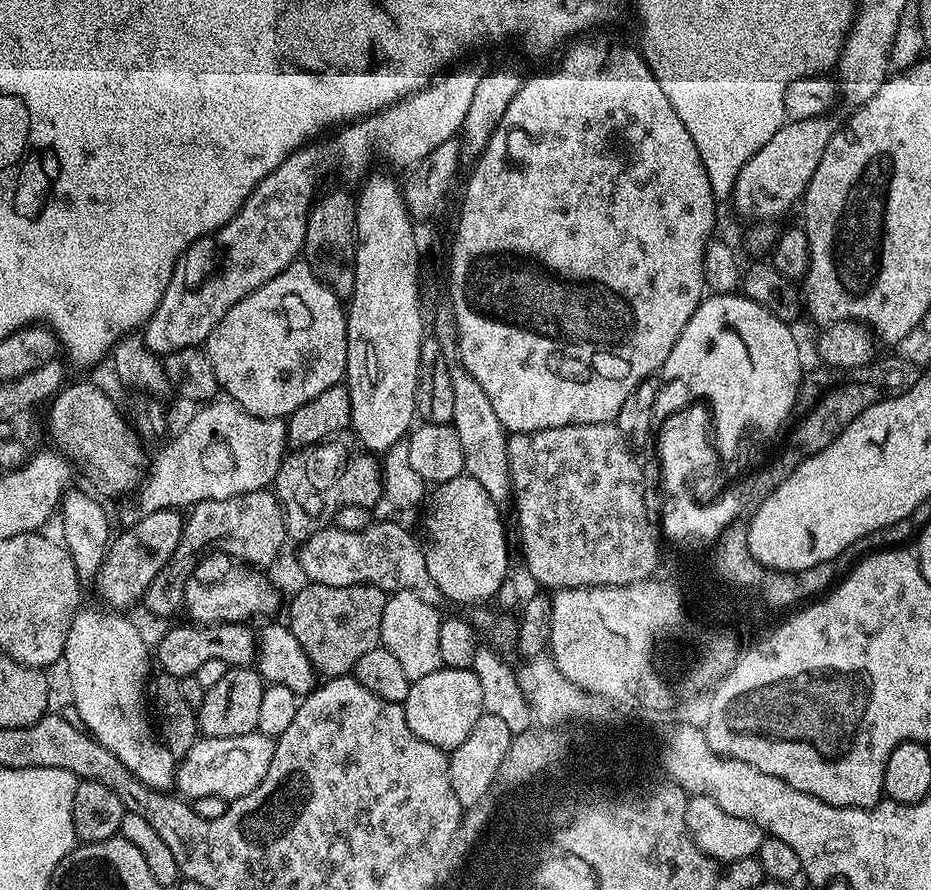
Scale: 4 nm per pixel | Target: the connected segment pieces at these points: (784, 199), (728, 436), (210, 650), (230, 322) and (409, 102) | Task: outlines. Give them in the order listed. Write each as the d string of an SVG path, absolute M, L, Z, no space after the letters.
M826 115L781 123L781 128L768 141L765 139L757 152L748 159L746 166L742 166L732 187L730 205L733 210L752 220L748 222L776 222L779 216L786 215L795 204L797 207L838 127L837 121L832 119L831 115Z
M705 295L698 310L694 310L690 322L686 322L682 334L678 334L678 342L674 342L670 358L666 358L659 370L660 389L658 398L654 398L654 421L664 421L680 408L705 400L710 405L710 420L714 425L717 441L720 439L737 442L752 430L748 428L761 428L764 432L774 431L788 415L793 415L802 379L800 348L796 345L796 336L790 329L792 328L787 323L748 296Z
M183 622L172 628L160 641L154 644L154 660L161 673L174 676L194 676L196 671L210 662L210 658L218 658L218 662L226 662L234 668L249 667L255 661L258 647L258 636L248 629L247 623L238 624L197 624Z
M297 260L282 274L270 278L242 302L238 302L214 326L206 341L210 366L218 378L223 395L251 416L263 420L284 420L310 398L318 398L330 386L344 380L346 370L346 326L348 318L341 297L335 296L314 274L308 261Z
M476 68L452 71L437 75L426 87L406 99L341 127L337 131L341 132L328 146L329 158L340 160L341 170L357 181L369 171L367 168L372 164L372 151L381 152L390 163L397 164L403 170L419 164L426 154L430 154L430 150L442 146L442 142L453 139L459 133L462 122L466 122L466 113L470 110L474 90L482 75L481 69Z

